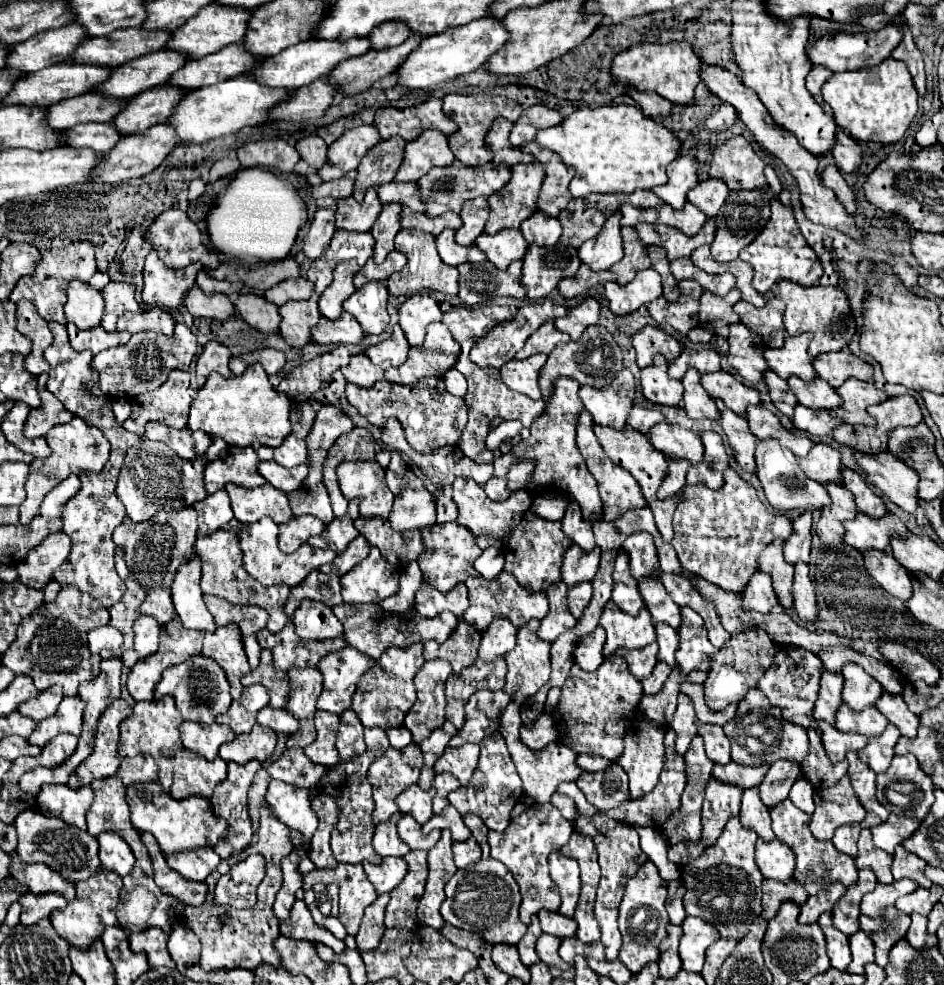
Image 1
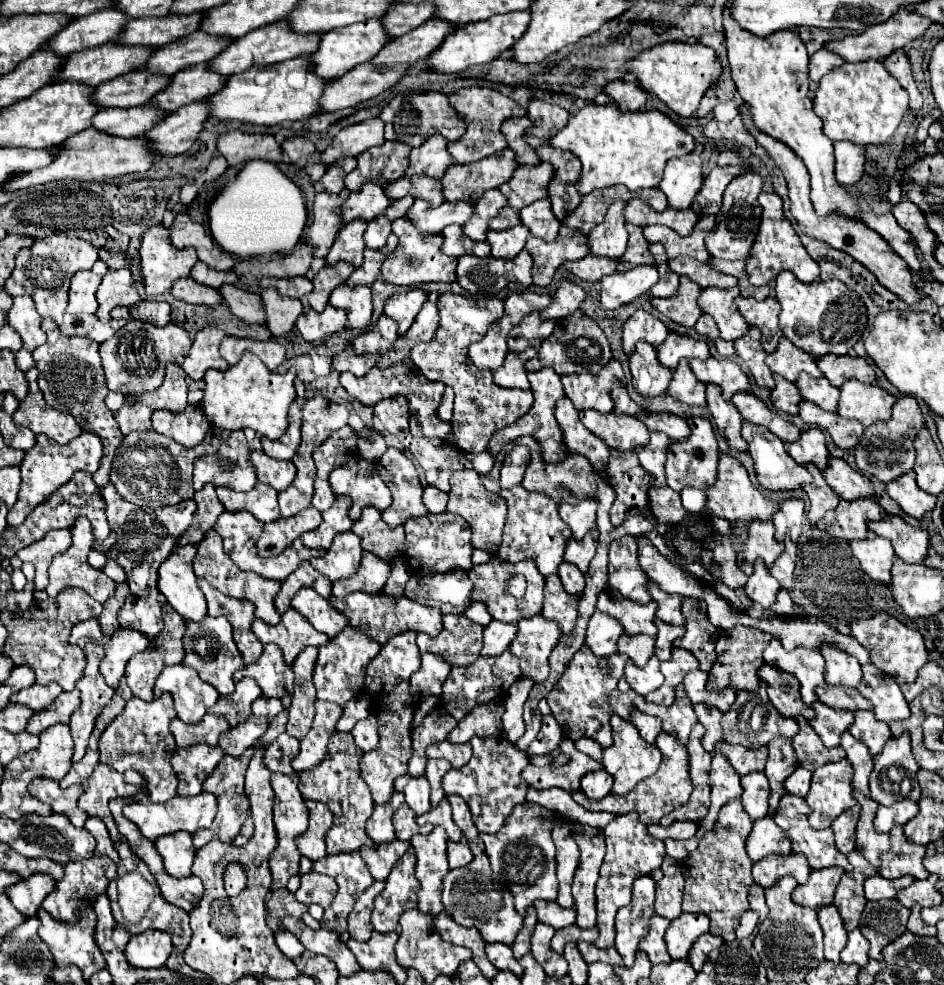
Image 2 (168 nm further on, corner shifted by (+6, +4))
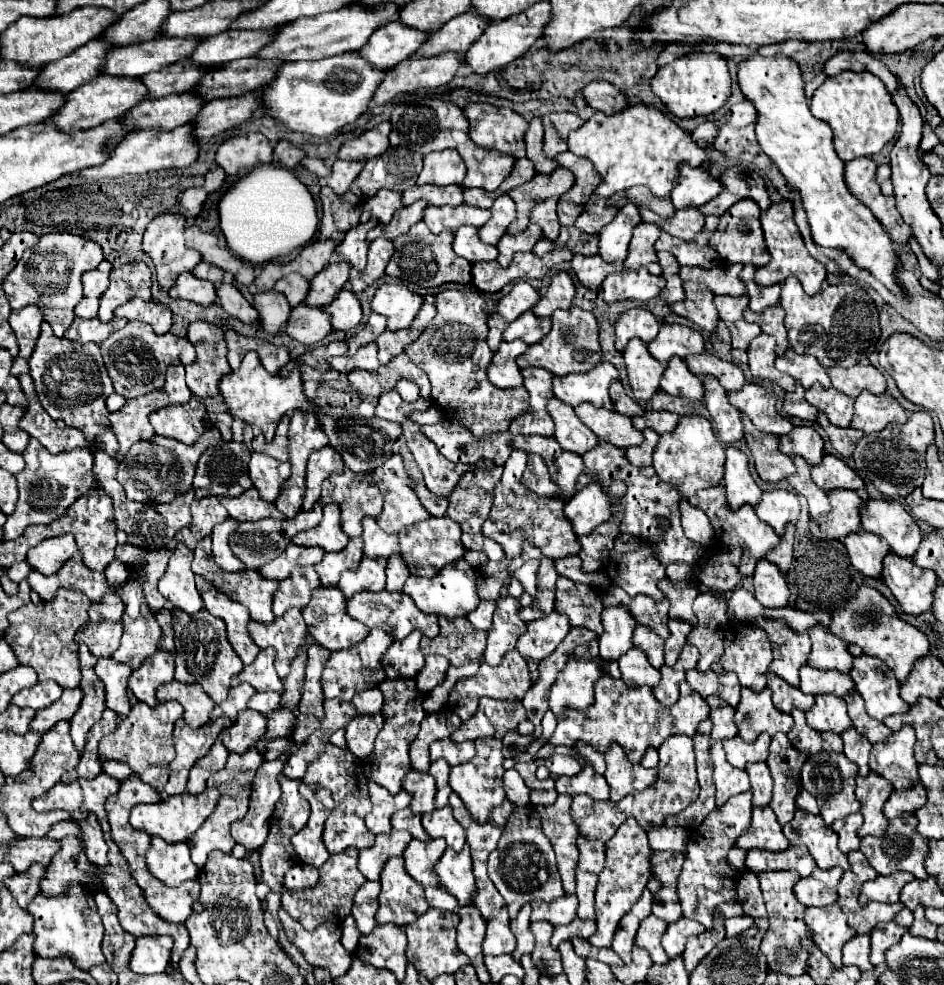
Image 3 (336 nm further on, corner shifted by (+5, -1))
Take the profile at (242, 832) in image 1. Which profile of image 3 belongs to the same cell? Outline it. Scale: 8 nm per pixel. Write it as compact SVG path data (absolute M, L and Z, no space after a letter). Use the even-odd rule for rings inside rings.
M257 747L245 751L243 755L237 755L237 753L229 753L229 759L227 759L227 767L213 773L207 781L207 787L215 787L219 789L221 797L219 797L219 803L215 807L215 811L209 815L209 819L205 821L205 825L201 825L201 829L197 829L197 833L193 833L193 837L189 837L187 845L191 849L191 859L197 867L203 867L205 861L207 861L207 855L215 849L223 851L223 853L231 853L235 841L229 833L229 827L233 821L241 819L245 813L247 813L247 805L249 805L249 795L251 795L251 785L253 785L253 777L255 777L255 771L259 769L259 765L263 763L263 757L261 753L257 751Z

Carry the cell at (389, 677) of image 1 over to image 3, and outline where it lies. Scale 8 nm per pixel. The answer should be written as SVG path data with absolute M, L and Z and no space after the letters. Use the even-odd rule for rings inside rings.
M411 633L405 637L405 641L393 641L391 647L383 655L383 665L387 679L399 679L399 677L415 677L421 669L423 655L421 655L421 633Z

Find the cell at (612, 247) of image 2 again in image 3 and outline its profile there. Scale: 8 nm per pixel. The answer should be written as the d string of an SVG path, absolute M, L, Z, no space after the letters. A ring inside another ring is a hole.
M627 203L625 207L621 207L615 219L599 233L599 255L609 263L619 259L625 261L627 247L637 223L641 223L639 205Z

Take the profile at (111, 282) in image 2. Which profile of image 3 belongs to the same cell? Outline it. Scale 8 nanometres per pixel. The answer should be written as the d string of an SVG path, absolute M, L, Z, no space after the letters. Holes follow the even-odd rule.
M129 263L111 271L109 289L101 295L99 319L111 321L113 311L135 297L151 299L151 269L145 263Z

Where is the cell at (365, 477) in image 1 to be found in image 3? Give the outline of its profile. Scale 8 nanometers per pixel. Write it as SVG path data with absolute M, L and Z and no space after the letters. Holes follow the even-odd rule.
M345 469L341 475L327 477L321 487L321 503L337 503L341 509L341 529L347 537L361 537L361 519L377 517L383 497L369 473Z

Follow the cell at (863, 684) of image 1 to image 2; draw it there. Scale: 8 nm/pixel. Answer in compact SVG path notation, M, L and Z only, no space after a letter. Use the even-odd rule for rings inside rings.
M836 646L822 648L822 656L826 660L826 682L858 688L862 680L862 670L856 658L848 656L846 652L838 650Z

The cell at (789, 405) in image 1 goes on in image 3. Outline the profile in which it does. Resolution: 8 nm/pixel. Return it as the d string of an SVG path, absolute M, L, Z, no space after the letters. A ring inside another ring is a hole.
M797 385L797 389L793 391L793 393L787 393L785 395L785 401L783 401L783 411L787 413L787 415L791 415L791 417L799 417L799 419L803 419L803 421L811 421L811 423L815 423L815 419L817 419L817 409L813 409L813 405L809 405L807 401L805 401L805 389L801 387L801 385Z

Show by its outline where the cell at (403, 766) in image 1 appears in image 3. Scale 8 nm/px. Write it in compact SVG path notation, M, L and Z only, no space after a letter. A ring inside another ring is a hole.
M397 679L397 681L383 681L379 685L379 691L383 693L383 715L385 715L385 725L379 731L375 739L375 749L373 753L365 759L365 775L369 781L375 781L377 785L385 787L389 793L399 793L401 791L401 781L405 773L411 769L409 763L409 745L419 733L419 725L425 717L423 711L423 695L417 693L415 679Z

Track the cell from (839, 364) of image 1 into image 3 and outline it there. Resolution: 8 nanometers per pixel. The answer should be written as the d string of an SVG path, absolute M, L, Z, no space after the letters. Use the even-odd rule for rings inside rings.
M855 365L849 369L831 367L831 369L827 369L827 373L831 377L833 387L853 399L865 389L871 393L885 393L885 389L887 389L883 373L879 369L875 369L873 365Z

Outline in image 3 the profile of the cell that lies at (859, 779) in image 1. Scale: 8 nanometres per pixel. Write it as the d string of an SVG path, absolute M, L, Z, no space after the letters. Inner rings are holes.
M849 727L845 733L841 733L843 743L845 743L845 757L855 761L859 765L859 775L867 775L869 773L869 765L867 765L867 757L871 751L871 743L865 741L865 737L861 737L853 727Z

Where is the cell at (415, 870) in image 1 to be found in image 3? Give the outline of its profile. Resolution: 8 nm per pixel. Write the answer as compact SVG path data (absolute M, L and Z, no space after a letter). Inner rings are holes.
M393 857L383 865L379 881L377 925L393 923L405 927L429 909L423 885L409 877L401 857Z

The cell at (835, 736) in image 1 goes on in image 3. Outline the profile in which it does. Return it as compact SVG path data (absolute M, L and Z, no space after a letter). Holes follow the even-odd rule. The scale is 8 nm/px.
M817 695L815 705L805 711L809 727L815 731L833 731L833 733L843 733L845 729L851 727L845 701L841 697L831 697L831 695Z

